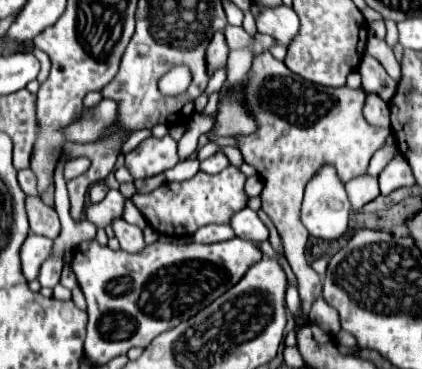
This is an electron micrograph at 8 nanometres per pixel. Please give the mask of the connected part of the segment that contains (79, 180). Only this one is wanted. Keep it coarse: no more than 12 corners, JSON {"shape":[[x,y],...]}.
{"shape":[[90,169],[68,181],[70,215],[82,221],[86,195],[94,183]]}

